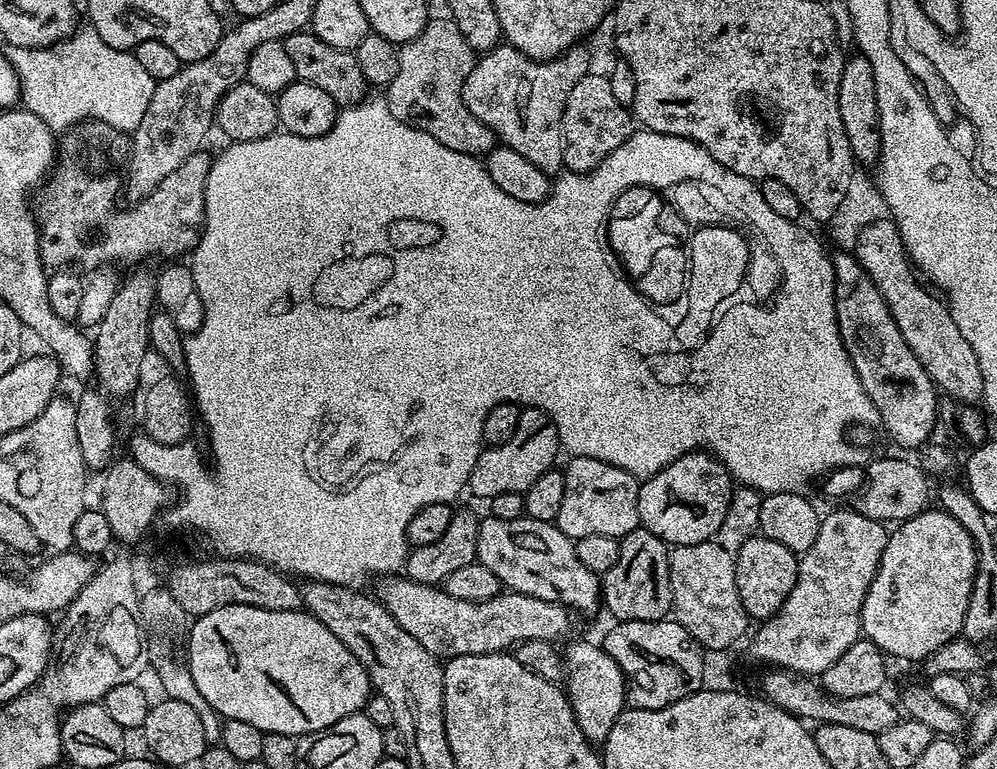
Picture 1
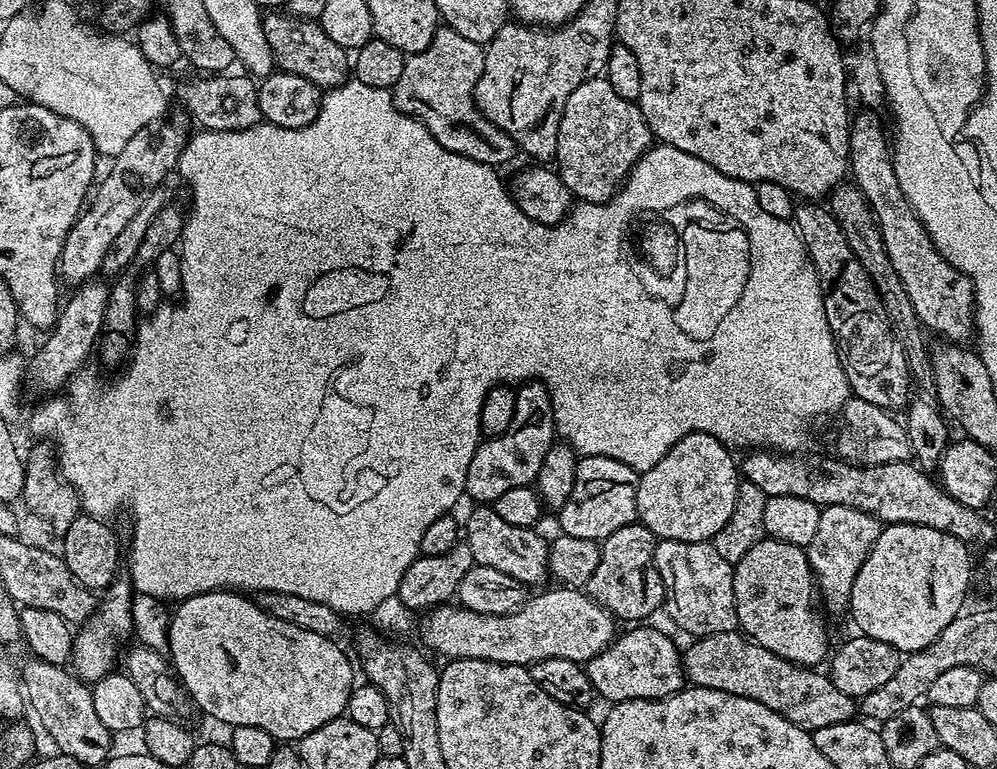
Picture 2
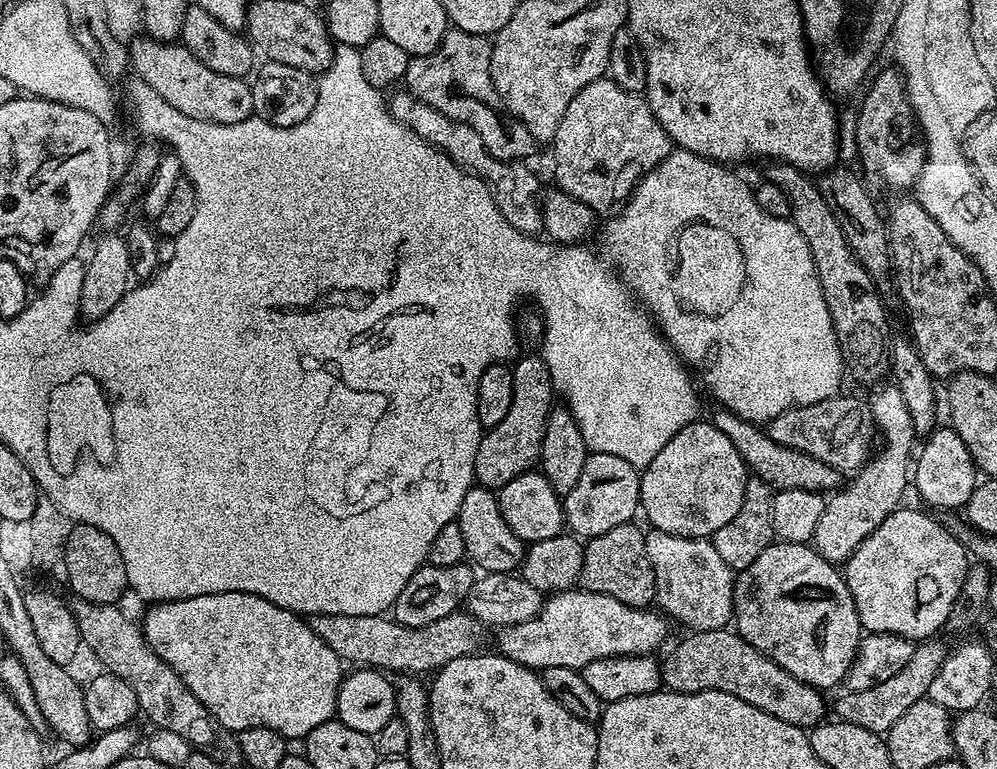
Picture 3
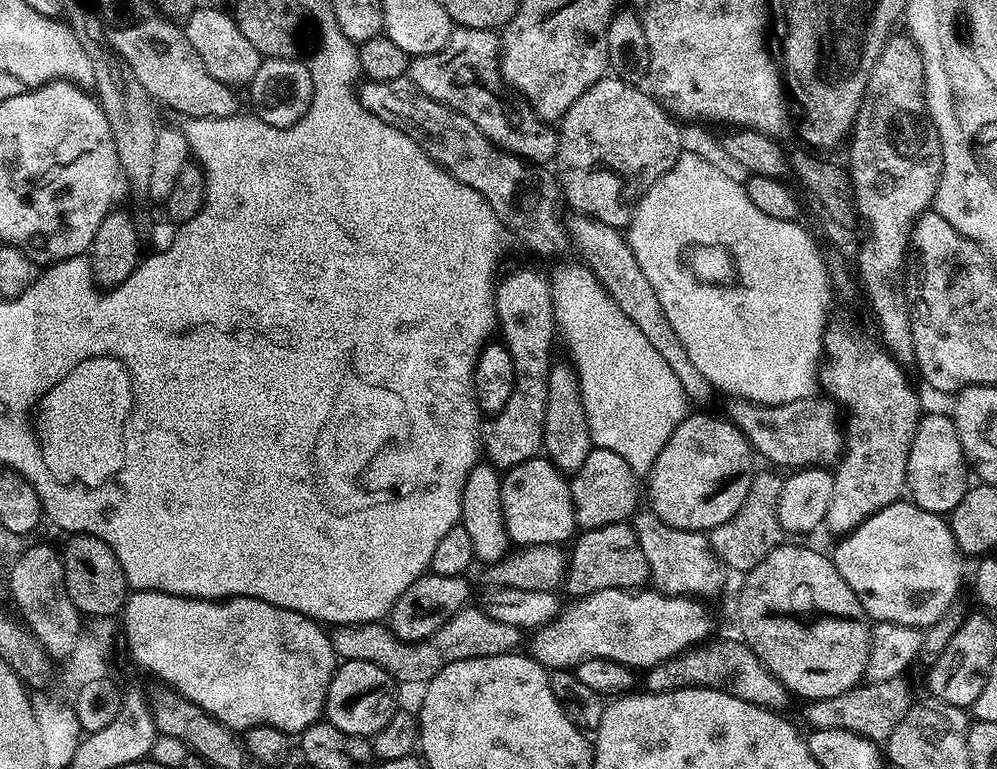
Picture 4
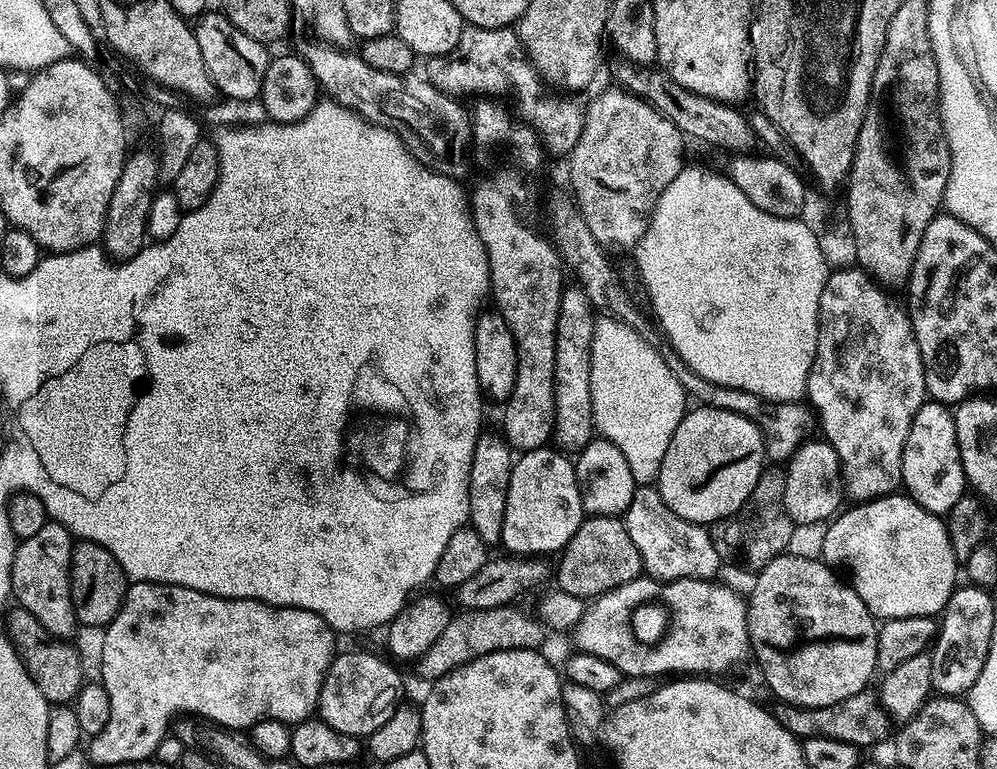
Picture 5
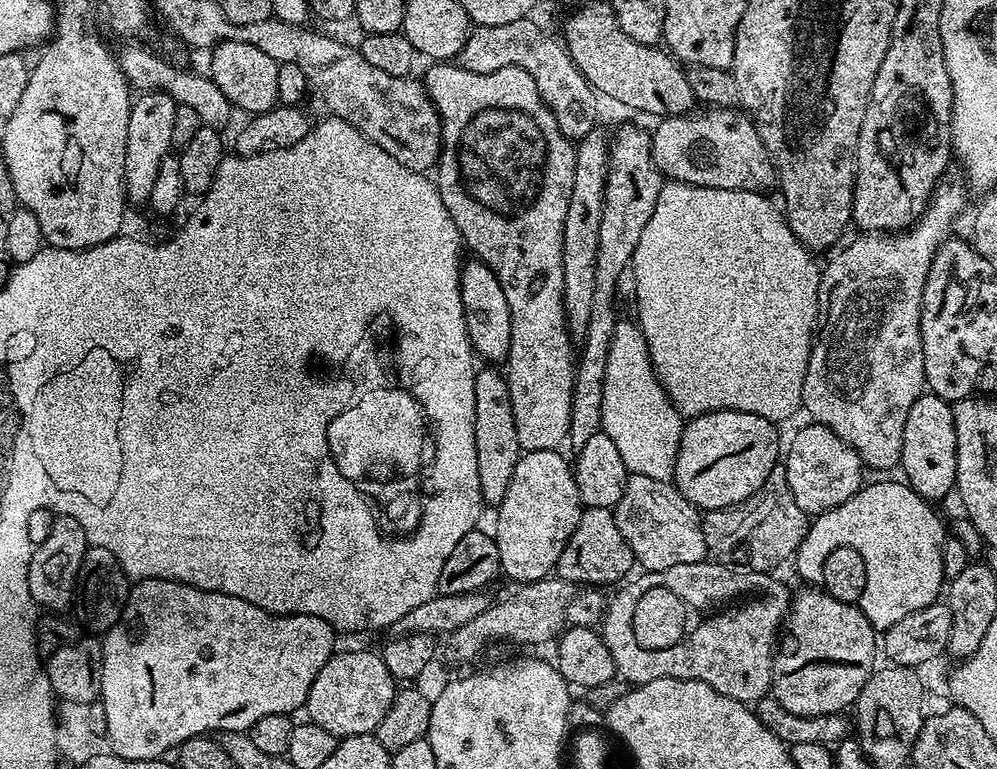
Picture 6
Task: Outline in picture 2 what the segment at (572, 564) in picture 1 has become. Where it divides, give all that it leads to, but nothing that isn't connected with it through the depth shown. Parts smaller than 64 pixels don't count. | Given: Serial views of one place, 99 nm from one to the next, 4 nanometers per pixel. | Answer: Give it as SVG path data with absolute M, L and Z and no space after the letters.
M476 506L468 516L468 536L466 542L470 546L470 554L476 564L490 566L494 570L502 570L502 574L510 574L522 585L540 584L549 579L548 549L549 541L539 536L536 528L519 528L510 526L490 506Z

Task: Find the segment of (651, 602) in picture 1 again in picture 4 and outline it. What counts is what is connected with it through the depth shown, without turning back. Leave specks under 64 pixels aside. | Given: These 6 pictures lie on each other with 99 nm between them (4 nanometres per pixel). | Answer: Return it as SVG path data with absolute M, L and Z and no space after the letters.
M631 523L611 524L581 531L575 537L572 546L572 552L570 548L568 556L568 574L563 583L563 587L568 588L572 598L589 596L598 590L614 590L615 588L640 590L649 583L650 573L646 554L642 554L642 546L636 537L636 529Z

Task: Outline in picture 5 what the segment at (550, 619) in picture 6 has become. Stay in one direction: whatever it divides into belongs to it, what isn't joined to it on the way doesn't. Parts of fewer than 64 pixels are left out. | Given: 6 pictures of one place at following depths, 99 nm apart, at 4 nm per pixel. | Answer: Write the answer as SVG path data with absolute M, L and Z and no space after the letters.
M515 603L503 604L490 610L461 611L460 616L453 615L448 621L446 630L434 641L434 646L426 650L418 661L420 676L427 682L441 680L454 670L474 662L474 658L482 658L486 654L494 654L502 650L533 650L541 647L546 629L535 615L532 616Z

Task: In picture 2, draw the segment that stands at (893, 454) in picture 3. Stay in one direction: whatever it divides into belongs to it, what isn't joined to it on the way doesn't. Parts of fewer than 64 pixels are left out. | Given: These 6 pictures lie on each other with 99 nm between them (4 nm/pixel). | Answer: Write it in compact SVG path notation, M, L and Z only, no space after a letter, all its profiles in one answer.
M845 504L821 507L818 530L815 531L806 551L812 575L818 578L819 591L820 588L824 591L830 607L849 607L858 570L862 570L862 562L866 562L874 542L878 542L881 527L881 522L875 516L858 508L851 508Z

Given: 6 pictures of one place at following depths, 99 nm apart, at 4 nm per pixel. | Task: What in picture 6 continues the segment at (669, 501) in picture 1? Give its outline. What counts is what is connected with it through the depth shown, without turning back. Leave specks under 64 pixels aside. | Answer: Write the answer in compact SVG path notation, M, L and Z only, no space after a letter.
M729 408L691 417L680 435L678 458L672 475L677 490L701 510L735 508L737 504L749 500L764 485L766 478L770 478L782 456L780 436L772 424L775 423L759 412L739 412Z

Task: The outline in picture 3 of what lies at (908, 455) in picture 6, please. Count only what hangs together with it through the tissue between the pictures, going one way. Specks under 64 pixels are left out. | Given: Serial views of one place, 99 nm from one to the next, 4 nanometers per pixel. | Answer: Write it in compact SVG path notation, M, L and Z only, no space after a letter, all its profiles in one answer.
M950 426L933 428L919 445L918 455L914 460L914 488L919 499L921 501L924 499L926 503L933 504L936 508L960 510L965 507L977 483L976 461L972 459L966 442L962 442L962 438Z

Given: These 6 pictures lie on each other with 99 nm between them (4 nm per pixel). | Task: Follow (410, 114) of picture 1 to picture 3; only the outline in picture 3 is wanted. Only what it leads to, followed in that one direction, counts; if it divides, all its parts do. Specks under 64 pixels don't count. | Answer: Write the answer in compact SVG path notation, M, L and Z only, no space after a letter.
M449 30L433 52L409 59L403 83L407 91L426 106L441 112L454 122L469 124L478 138L482 138L486 150L494 159L527 161L528 156L535 154L538 141L532 137L530 130L519 126L508 128L509 121L496 99L490 74L491 57L489 37Z

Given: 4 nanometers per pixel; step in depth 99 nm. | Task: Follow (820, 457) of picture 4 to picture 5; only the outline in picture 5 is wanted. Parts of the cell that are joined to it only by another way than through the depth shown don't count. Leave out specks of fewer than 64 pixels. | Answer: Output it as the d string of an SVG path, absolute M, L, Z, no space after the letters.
M673 359L671 363L668 364L668 369L674 378L678 378L678 386L682 386L685 397L692 399L693 396L693 398L696 399L695 403L697 405L705 408L717 408L718 410L730 410L734 414L742 414L746 418L750 418L750 422L754 422L758 425L761 434L764 436L764 450L769 461L787 461L788 457L793 456L793 454L796 453L797 448L804 443L806 439L806 433L804 433L804 431L808 428L808 416L810 420L810 412L803 403L777 404L772 403L769 400L760 400L754 394L748 392L735 392L734 389L730 388L717 388L716 385L707 384L705 380L694 375L693 372L682 363L682 361L677 359Z

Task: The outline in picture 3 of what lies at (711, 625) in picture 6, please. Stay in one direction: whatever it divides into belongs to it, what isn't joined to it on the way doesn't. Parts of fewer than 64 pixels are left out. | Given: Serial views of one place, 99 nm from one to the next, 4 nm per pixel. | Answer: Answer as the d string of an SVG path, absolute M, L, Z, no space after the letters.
M558 592L541 603L534 618L501 627L496 636L496 644L500 647L497 649L499 655L533 670L548 667L582 670L590 662L602 658L652 654L663 642L669 624L659 611L652 611L648 608L627 608L618 602L618 598L597 592Z

